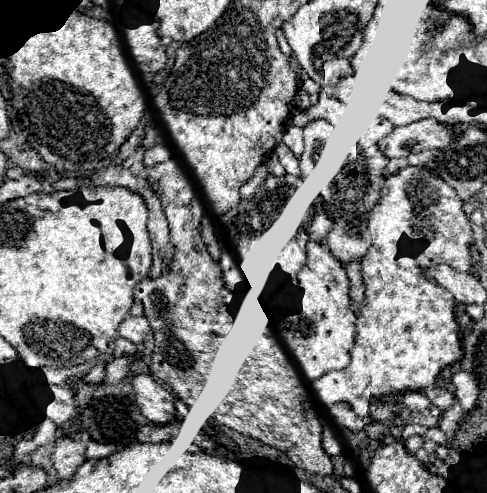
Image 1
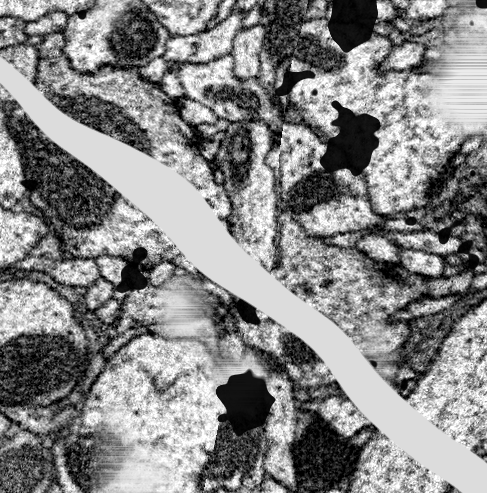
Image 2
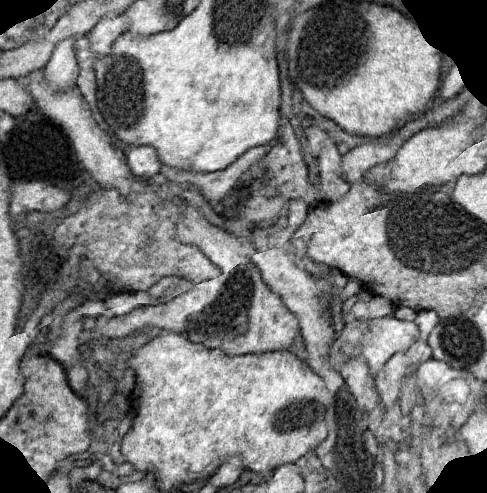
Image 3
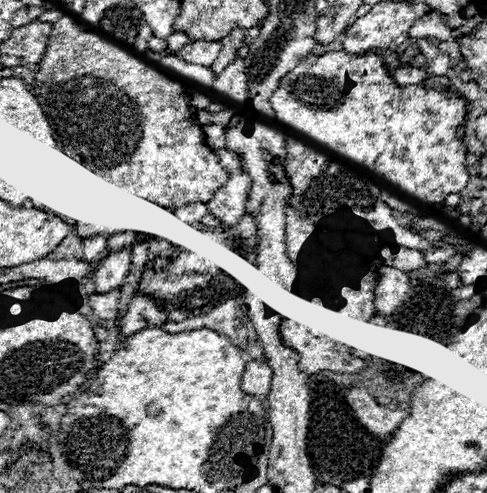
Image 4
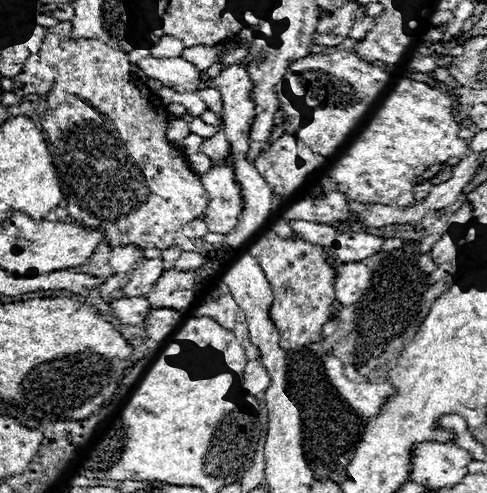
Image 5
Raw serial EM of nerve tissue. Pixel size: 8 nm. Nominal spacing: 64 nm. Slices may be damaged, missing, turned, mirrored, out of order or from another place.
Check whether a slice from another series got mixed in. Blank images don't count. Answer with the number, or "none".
none

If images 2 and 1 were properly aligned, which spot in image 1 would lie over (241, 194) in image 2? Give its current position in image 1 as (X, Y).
(245, 229)

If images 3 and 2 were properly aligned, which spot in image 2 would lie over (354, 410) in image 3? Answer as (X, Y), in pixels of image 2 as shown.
(264, 47)

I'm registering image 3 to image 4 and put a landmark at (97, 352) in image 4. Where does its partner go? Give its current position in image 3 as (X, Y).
(294, 90)

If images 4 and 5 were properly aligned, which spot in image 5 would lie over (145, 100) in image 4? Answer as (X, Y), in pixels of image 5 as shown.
(130, 127)

